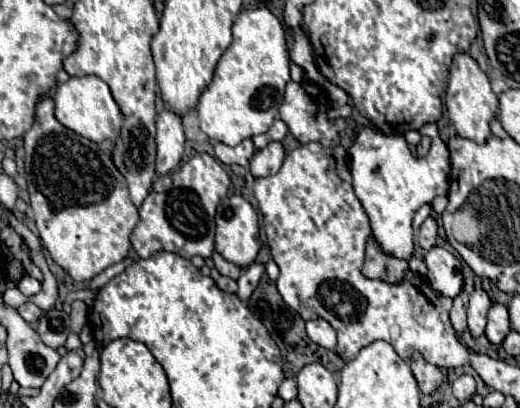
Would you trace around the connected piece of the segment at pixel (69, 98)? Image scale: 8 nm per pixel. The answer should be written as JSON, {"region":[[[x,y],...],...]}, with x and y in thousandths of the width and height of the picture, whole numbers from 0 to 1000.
{"region":[[[187,184],[133,189],[133,199],[110,203],[102,223],[102,248],[106,248],[110,297],[163,341],[179,341],[183,350],[194,350],[202,341],[221,341],[233,316],[233,272],[206,203],[194,199]]]}

